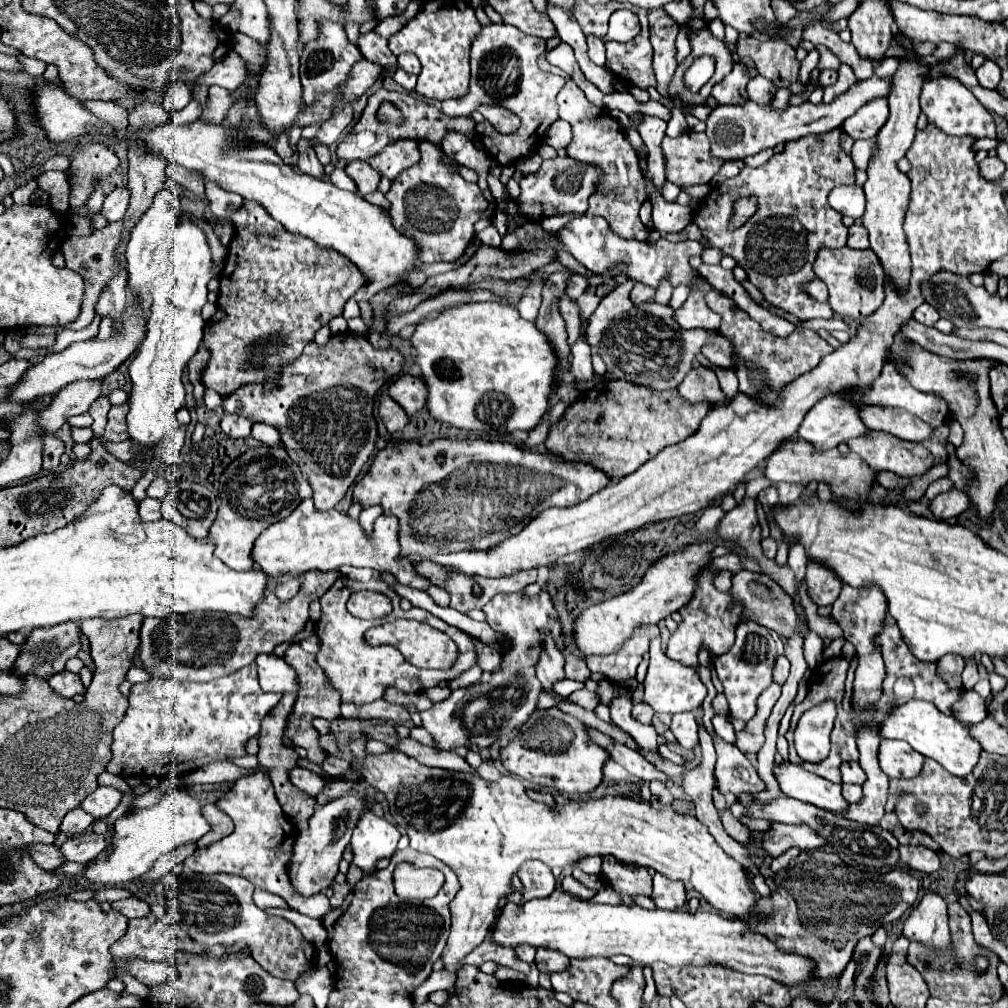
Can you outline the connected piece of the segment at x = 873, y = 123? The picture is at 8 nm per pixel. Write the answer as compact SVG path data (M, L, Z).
M874 98L874 102L866 102L866 106L862 106L862 110L856 110L856 114L852 114L842 124L842 128L854 140L872 138L886 124L888 114L890 114L890 110L888 110L886 98Z

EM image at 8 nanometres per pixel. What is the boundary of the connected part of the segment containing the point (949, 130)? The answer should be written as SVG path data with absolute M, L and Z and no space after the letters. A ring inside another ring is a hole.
M948 74L930 78L924 82L920 106L922 106L922 112L928 116L928 122L936 124L946 134L974 136L974 138L984 138L984 136L996 138L996 130L994 130L990 112L974 98L974 94L970 94L970 90L966 90L966 86L962 86L956 78L950 78Z

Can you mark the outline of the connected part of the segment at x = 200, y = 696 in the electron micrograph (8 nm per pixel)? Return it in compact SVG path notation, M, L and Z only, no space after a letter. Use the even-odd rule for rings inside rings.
M256 664L244 666L234 674L222 676L210 682L190 682L190 680L176 680L176 678L152 678L144 684L134 684L128 698L128 710L124 722L118 722L114 730L114 744L112 744L112 760L108 764L108 772L116 776L164 776L166 764L172 764L174 770L180 774L192 772L202 768L210 762L222 762L232 756L244 754L244 744L248 738L260 732L260 722L266 714L278 704L282 694L264 692L258 684Z

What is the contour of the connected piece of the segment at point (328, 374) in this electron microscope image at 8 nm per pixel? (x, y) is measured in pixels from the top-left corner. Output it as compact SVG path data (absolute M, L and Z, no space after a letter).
M344 332L332 336L326 346L318 346L312 340L294 362L278 368L278 382L266 380L234 390L234 394L224 400L226 412L240 414L252 422L274 426L286 444L288 456L302 468L304 476L310 480L316 510L330 510L344 498L346 490L356 482L362 466L372 456L374 442L378 438L374 398L378 390L386 384L388 374L400 374L402 370L404 356L396 348L374 348L366 336Z

